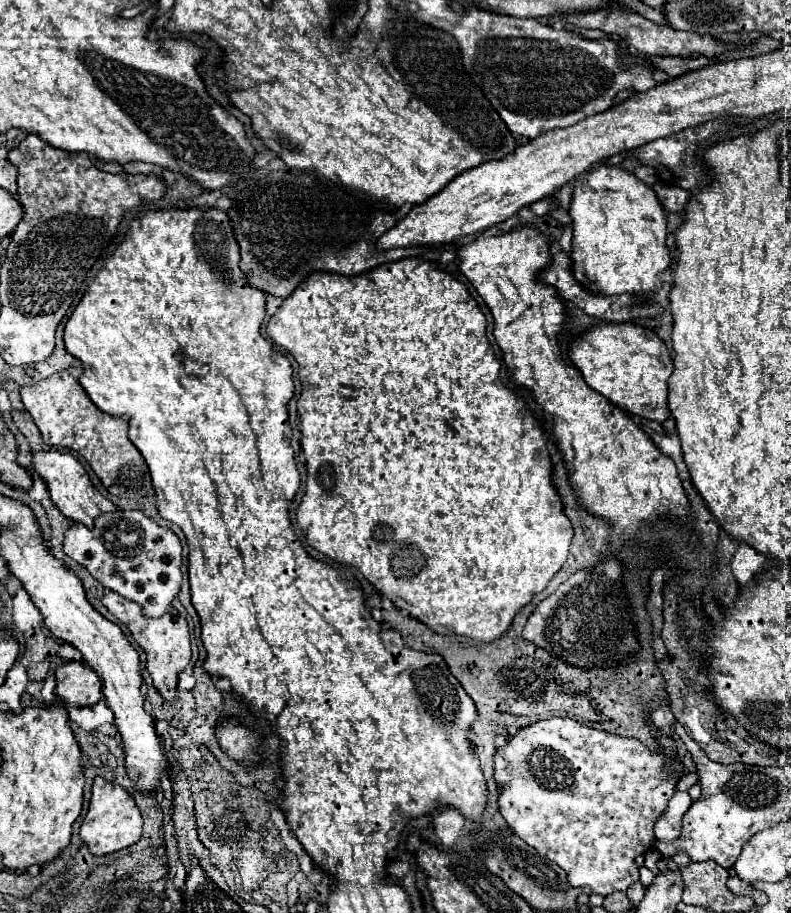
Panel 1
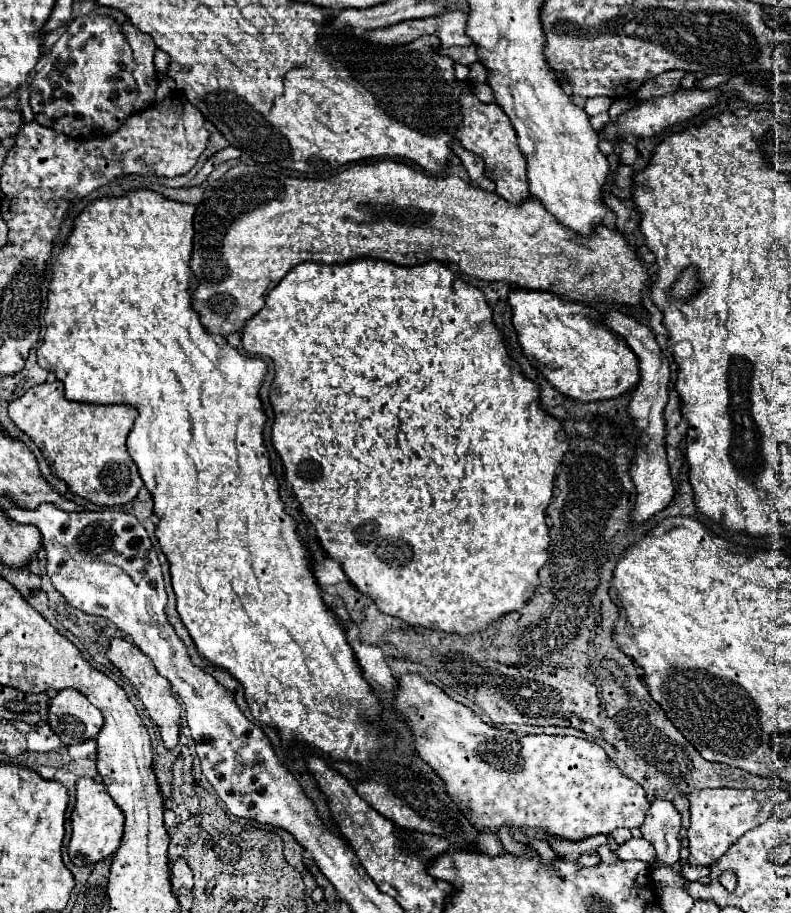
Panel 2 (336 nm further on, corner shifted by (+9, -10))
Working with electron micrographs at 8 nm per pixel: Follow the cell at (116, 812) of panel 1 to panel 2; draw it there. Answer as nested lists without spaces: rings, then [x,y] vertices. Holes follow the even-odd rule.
[[[93,778],[77,780],[77,800],[71,812],[71,842],[69,842],[69,858],[75,866],[93,866],[103,858],[113,856],[119,848],[123,836],[123,812],[107,794],[105,784]]]

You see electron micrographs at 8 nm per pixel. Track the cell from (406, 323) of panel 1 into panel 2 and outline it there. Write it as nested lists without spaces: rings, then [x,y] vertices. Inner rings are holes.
[[[357,258],[345,264],[321,264],[321,262],[303,262],[299,266],[295,266],[269,294],[265,300],[265,306],[261,308],[261,312],[257,312],[251,320],[247,320],[247,324],[243,326],[241,332],[241,344],[249,354],[259,354],[265,358],[271,358],[275,364],[275,380],[273,380],[273,394],[269,394],[273,412],[275,412],[275,422],[273,422],[273,446],[277,450],[277,454],[283,460],[283,468],[285,468],[285,478],[287,482],[293,486],[293,496],[297,498],[297,502],[301,504],[303,514],[309,518],[309,522],[313,524],[317,538],[321,540],[323,550],[333,556],[335,560],[341,562],[343,572],[347,574],[349,582],[363,592],[365,596],[369,596],[381,612],[401,618],[407,624],[413,626],[425,626],[431,630],[441,630],[441,632],[453,632],[453,634],[473,634],[473,632],[481,632],[489,622],[497,620],[499,616],[519,610],[523,604],[527,604],[527,600],[531,600],[537,584],[539,584],[539,568],[545,564],[547,560],[547,546],[549,546],[549,528],[545,524],[545,508],[553,496],[553,478],[555,478],[555,470],[563,460],[563,454],[569,450],[569,442],[567,442],[567,434],[561,426],[561,422],[549,414],[543,412],[541,404],[539,404],[539,386],[531,380],[527,380],[519,368],[519,364],[515,360],[511,360],[511,356],[507,354],[503,342],[501,342],[501,332],[497,330],[497,326],[493,324],[493,312],[489,308],[489,304],[485,306],[485,296],[479,288],[463,282],[461,278],[457,278],[447,266],[443,266],[441,262],[429,262],[429,264],[421,264],[421,266],[413,266],[413,268],[401,268],[397,264],[385,262],[385,260],[375,260],[375,258]]]

